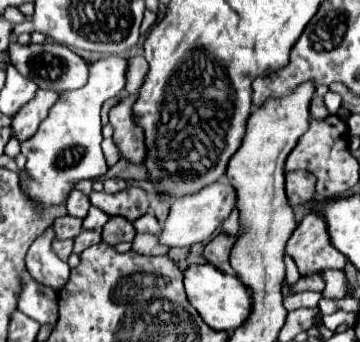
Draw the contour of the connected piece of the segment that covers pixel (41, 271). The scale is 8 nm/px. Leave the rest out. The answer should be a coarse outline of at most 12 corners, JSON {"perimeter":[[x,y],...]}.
{"perimeter":[[49,228],[27,252],[35,282],[61,292],[69,264],[51,250]]}

